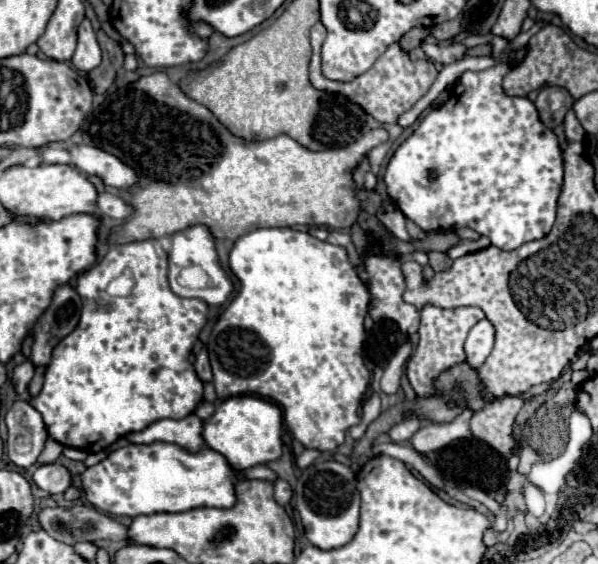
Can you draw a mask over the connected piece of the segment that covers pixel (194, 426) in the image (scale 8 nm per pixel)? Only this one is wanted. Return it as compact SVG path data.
M191 413L185 419L161 419L155 421L153 425L149 425L145 431L139 433L131 433L127 437L131 443L155 443L155 441L163 441L163 443L175 443L179 447L183 447L185 451L199 451L205 441L203 441L203 421Z

